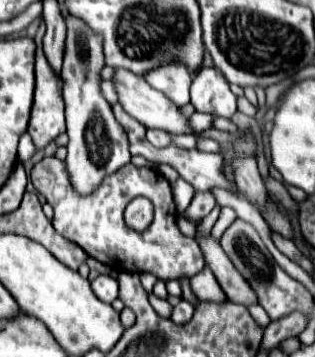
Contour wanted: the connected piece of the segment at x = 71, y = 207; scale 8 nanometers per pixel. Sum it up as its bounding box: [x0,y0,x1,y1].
[31,157,203,281]

